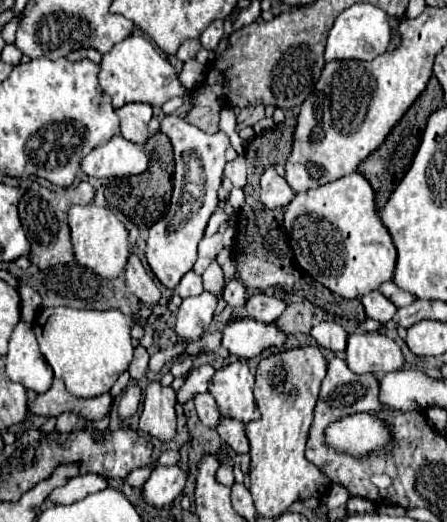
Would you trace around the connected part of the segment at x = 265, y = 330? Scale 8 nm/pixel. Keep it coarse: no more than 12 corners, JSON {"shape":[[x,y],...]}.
{"shape":[[234,320],[222,332],[228,352],[246,360],[282,348],[274,322]]}

